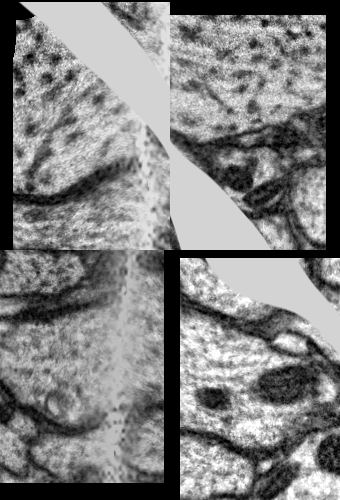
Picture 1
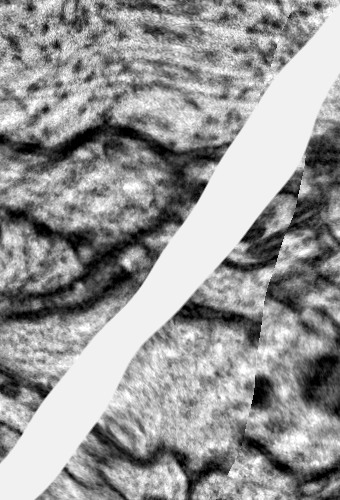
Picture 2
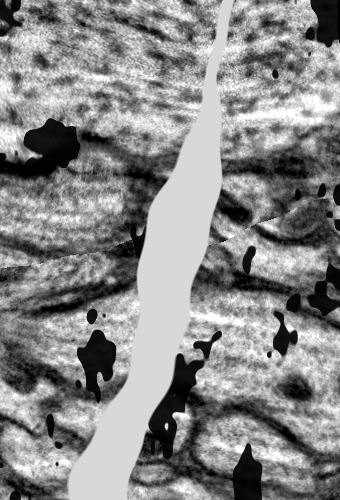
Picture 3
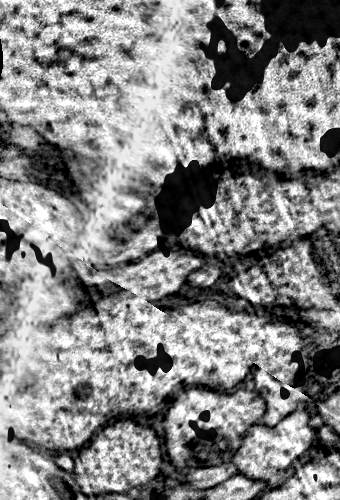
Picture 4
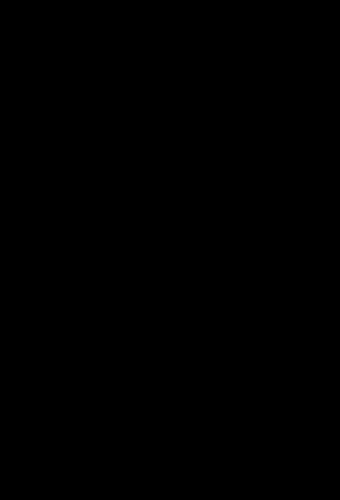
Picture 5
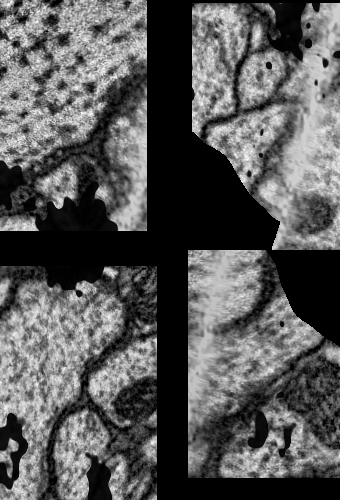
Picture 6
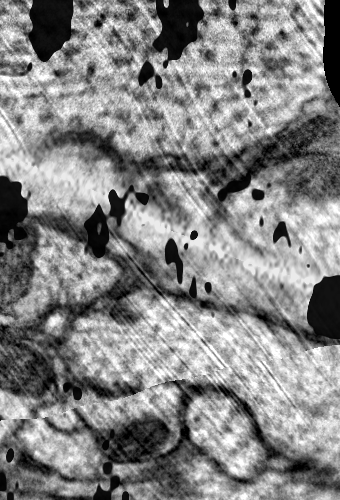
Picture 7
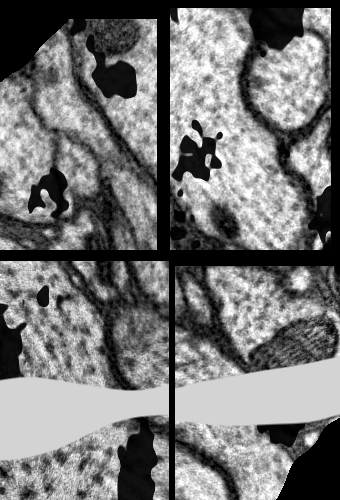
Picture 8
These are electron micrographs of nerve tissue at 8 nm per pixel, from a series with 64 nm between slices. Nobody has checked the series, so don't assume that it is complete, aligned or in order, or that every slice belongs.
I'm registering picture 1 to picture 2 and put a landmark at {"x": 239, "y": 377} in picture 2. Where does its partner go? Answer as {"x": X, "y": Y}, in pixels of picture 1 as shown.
{"x": 212, "y": 359}

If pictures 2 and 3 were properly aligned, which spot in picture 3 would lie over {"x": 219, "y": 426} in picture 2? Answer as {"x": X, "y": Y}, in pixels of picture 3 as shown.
{"x": 253, "y": 377}

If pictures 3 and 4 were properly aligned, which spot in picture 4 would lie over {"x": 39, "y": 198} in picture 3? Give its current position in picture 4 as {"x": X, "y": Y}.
{"x": 272, "y": 201}

